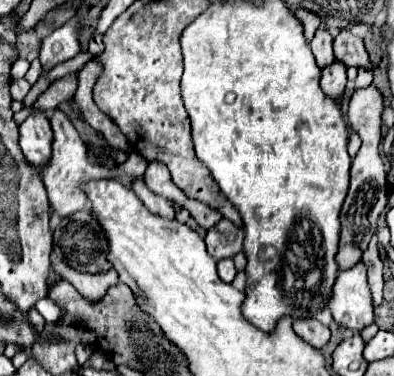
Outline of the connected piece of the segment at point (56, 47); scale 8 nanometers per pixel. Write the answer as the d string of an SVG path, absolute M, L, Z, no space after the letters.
M74 16L70 22L66 22L62 28L54 30L50 36L46 36L42 40L40 62L42 62L44 70L54 68L56 64L66 62L80 52L78 20L80 20L80 16Z

